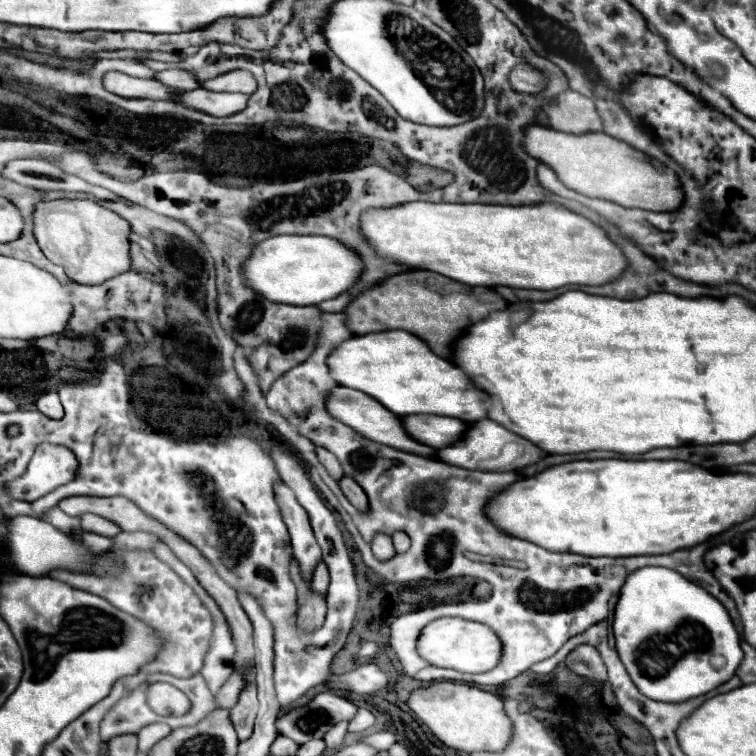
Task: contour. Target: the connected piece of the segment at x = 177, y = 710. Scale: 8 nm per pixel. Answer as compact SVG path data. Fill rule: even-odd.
M154 682L148 684L146 688L146 696L148 696L148 706L164 716L180 716L184 712L188 712L190 708L190 700L174 686L164 684L164 682Z

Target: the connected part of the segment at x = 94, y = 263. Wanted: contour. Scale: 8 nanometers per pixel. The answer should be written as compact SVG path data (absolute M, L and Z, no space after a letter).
M52 200L38 202L34 208L34 238L44 256L62 268L78 284L102 284L112 276L130 270L128 222L116 212L92 200Z

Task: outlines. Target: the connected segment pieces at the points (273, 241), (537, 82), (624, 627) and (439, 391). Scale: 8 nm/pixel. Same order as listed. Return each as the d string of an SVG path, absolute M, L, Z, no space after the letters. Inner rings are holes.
M272 236L258 242L242 264L244 284L262 298L278 304L314 306L336 298L360 276L362 262L338 240L328 236Z
M520 64L512 70L510 74L510 82L512 86L518 90L518 92L528 92L528 94L534 94L534 92L540 92L544 88L544 76L530 68L528 64Z
M644 566L628 574L616 602L612 632L628 676L652 700L682 702L706 694L730 680L742 660L738 632L726 608L672 568ZM714 654L724 656L726 666L710 666Z
M404 330L352 336L332 348L328 368L340 386L372 396L396 416L436 414L460 418L464 422L482 420L486 416L484 394L472 386L460 368L452 366L446 358L432 354L420 338Z

